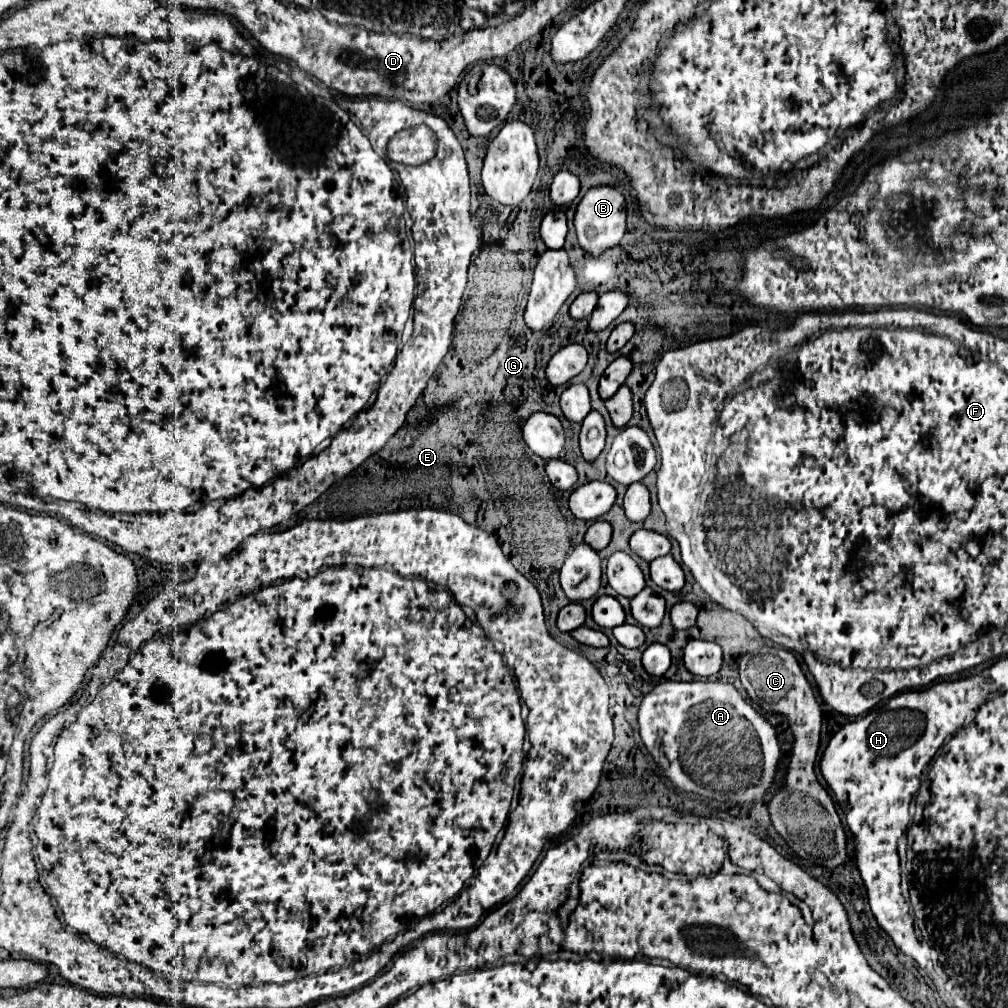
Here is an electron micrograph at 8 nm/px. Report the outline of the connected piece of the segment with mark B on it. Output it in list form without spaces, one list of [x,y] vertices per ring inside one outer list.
[[[601,184],[589,188],[587,194],[581,198],[573,220],[579,244],[583,246],[583,250],[587,250],[593,256],[599,256],[603,250],[617,246],[625,234],[625,218],[627,218],[625,198],[615,186]]]

